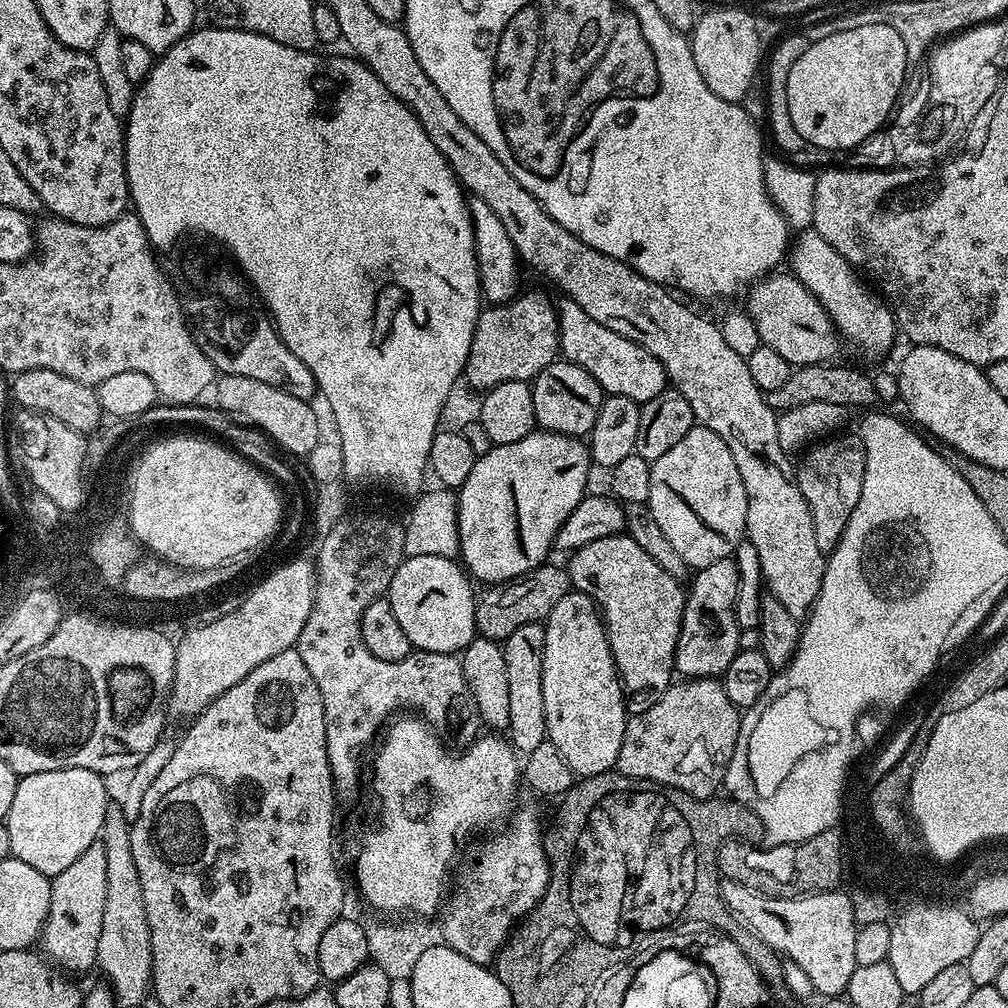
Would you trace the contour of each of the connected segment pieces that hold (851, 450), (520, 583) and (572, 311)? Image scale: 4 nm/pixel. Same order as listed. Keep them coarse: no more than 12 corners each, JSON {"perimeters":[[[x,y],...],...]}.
{"perimeters":[[[835,436],[795,465],[825,554],[862,498],[862,437]],[[567,567],[485,587],[477,633],[501,642],[547,620],[572,588]],[[558,304],[563,359],[641,406],[666,391],[654,354]]]}

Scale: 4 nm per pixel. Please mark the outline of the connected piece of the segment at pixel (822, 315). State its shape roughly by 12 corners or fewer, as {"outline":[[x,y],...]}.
{"outline":[[791,271],[747,289],[760,342],[794,366],[835,361],[842,337]]}

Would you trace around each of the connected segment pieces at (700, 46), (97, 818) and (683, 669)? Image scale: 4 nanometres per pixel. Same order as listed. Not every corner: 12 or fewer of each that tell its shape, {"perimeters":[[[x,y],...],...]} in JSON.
{"perimeters":[[[705,11],[690,33],[706,86],[740,102],[762,62],[752,20]],[[19,777],[15,859],[57,876],[97,843],[105,777]],[[738,566],[699,569],[686,588],[675,671],[723,677],[741,651]]]}

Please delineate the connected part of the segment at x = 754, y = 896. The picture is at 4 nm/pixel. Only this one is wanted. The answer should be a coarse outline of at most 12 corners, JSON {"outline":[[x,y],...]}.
{"outline":[[721,879],[736,919],[813,993],[847,993],[858,927],[846,891],[766,896]]}

